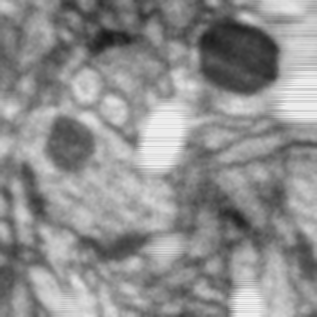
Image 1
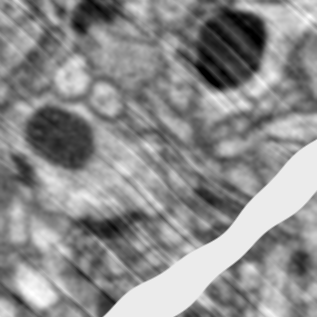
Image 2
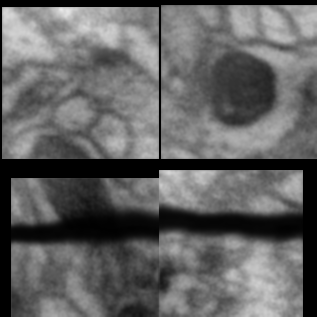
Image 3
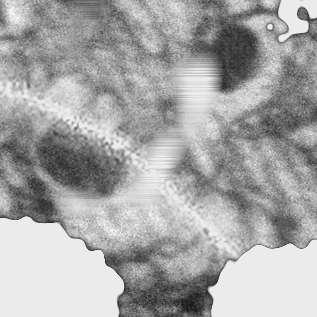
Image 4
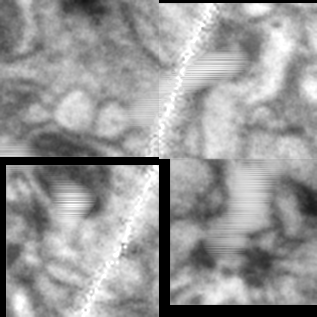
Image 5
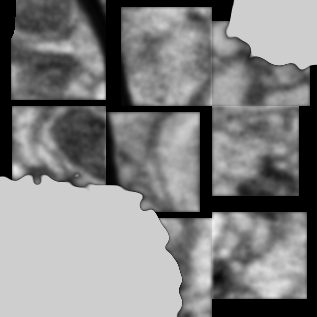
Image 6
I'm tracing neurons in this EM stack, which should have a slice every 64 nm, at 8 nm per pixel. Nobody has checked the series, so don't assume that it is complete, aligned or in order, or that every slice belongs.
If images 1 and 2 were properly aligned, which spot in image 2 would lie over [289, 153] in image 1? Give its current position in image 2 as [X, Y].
[266, 152]

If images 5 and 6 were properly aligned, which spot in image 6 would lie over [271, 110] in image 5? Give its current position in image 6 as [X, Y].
[222, 111]

